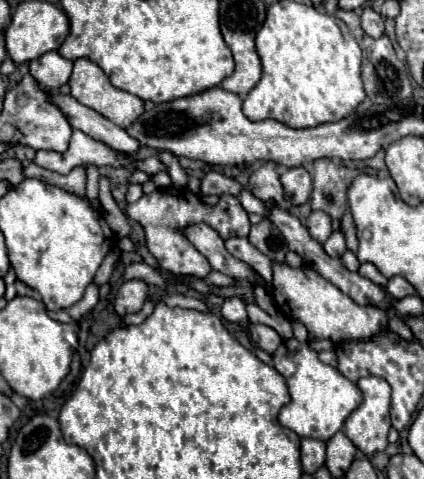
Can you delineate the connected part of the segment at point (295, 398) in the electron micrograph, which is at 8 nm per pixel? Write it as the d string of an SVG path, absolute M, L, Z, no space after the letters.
M296 338L284 340L272 354L272 366L280 372L288 384L290 402L280 410L280 424L294 430L300 438L316 438L326 442L338 430L342 430L348 414L362 402L362 392L354 382L344 378L334 366L322 364L318 354Z

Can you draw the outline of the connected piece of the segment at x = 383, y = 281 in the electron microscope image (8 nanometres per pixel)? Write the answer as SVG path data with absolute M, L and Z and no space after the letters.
M370 262L360 264L358 274L364 276L364 278L368 278L368 280L372 280L374 284L380 284L380 286L386 286L386 284L388 284L388 278L384 278L384 276L380 274L380 270L378 270L374 264L370 264Z

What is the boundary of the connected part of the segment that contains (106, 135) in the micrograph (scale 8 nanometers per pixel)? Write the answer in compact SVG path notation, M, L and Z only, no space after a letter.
M50 92L50 98L64 110L72 128L82 130L84 134L108 144L110 148L114 148L118 152L126 152L126 154L140 152L142 146L136 144L136 140L132 140L132 136L128 136L128 132L124 128L112 124L108 118L104 118L96 110L76 102L72 96L62 96L58 92Z

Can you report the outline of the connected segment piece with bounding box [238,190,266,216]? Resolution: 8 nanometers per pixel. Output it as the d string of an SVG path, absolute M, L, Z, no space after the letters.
M244 190L240 196L240 202L242 202L242 206L244 206L244 210L246 212L256 212L256 214L262 214L262 216L266 216L266 204L262 202L262 200L258 200L256 196L252 196L252 192L250 190Z

